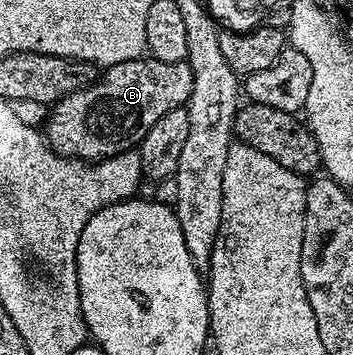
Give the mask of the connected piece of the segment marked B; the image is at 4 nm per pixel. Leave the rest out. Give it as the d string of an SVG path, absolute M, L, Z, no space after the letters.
M143 55L135 61L125 61L105 66L104 72L88 87L60 99L49 110L50 118L44 124L46 144L52 146L61 157L72 157L76 161L93 163L127 153L142 144L144 135L168 111L185 106L192 95L192 67L187 61L160 63L155 57Z

